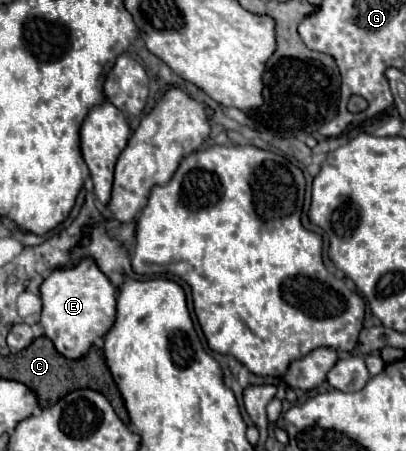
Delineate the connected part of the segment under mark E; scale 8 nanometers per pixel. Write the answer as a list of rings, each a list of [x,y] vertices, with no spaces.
[[[93,259],[81,261],[77,267],[71,271],[53,271],[41,285],[41,301],[43,301],[43,311],[41,311],[41,327],[45,335],[53,341],[55,349],[69,359],[83,357],[95,339],[103,337],[115,323],[115,287],[113,283],[101,273],[101,269],[95,265]]]

